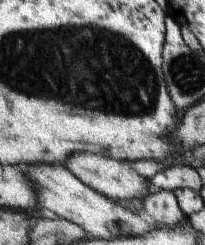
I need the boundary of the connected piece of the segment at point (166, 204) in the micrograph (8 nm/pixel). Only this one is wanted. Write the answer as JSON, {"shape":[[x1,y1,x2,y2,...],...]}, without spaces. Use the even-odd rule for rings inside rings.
{"shape":[[153,189,144,197,143,203,145,216,157,225,173,227,185,217,172,190]]}

